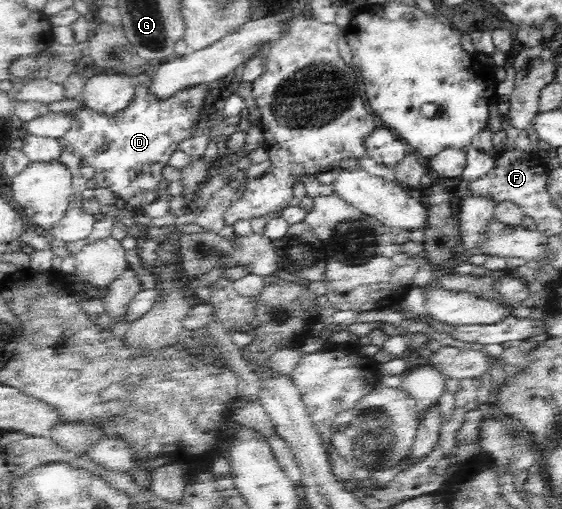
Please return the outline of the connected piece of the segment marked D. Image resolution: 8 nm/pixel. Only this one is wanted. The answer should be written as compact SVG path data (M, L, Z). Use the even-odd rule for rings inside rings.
M152 72L138 75L140 84L126 109L107 116L81 107L70 114L70 129L57 139L64 150L94 170L98 187L112 191L116 198L133 209L152 205L158 199L163 169L172 153L179 149L179 144L199 132L199 116L205 110L205 98L210 92L208 85L196 86L178 92L166 101L158 100L148 90Z

